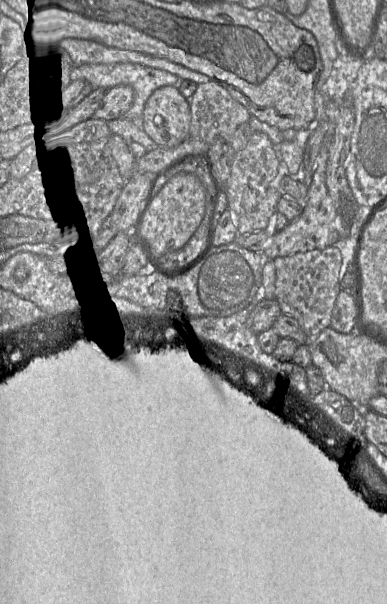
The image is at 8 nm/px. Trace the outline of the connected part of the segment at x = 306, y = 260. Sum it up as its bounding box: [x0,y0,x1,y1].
[273,245,344,339]

